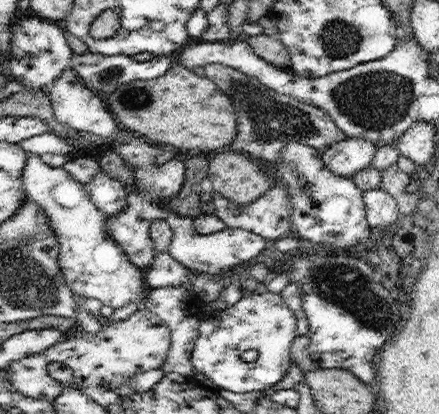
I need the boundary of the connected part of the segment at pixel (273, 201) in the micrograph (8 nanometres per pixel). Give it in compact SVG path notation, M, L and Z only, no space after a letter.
M274 185L266 190L258 200L246 206L238 206L234 202L227 199L220 193L213 193L215 215L224 221L224 225L228 229L240 229L252 232L253 234L262 236L264 239L271 239L273 242L282 235L286 236L293 233L291 225L292 203L288 193L282 185Z

